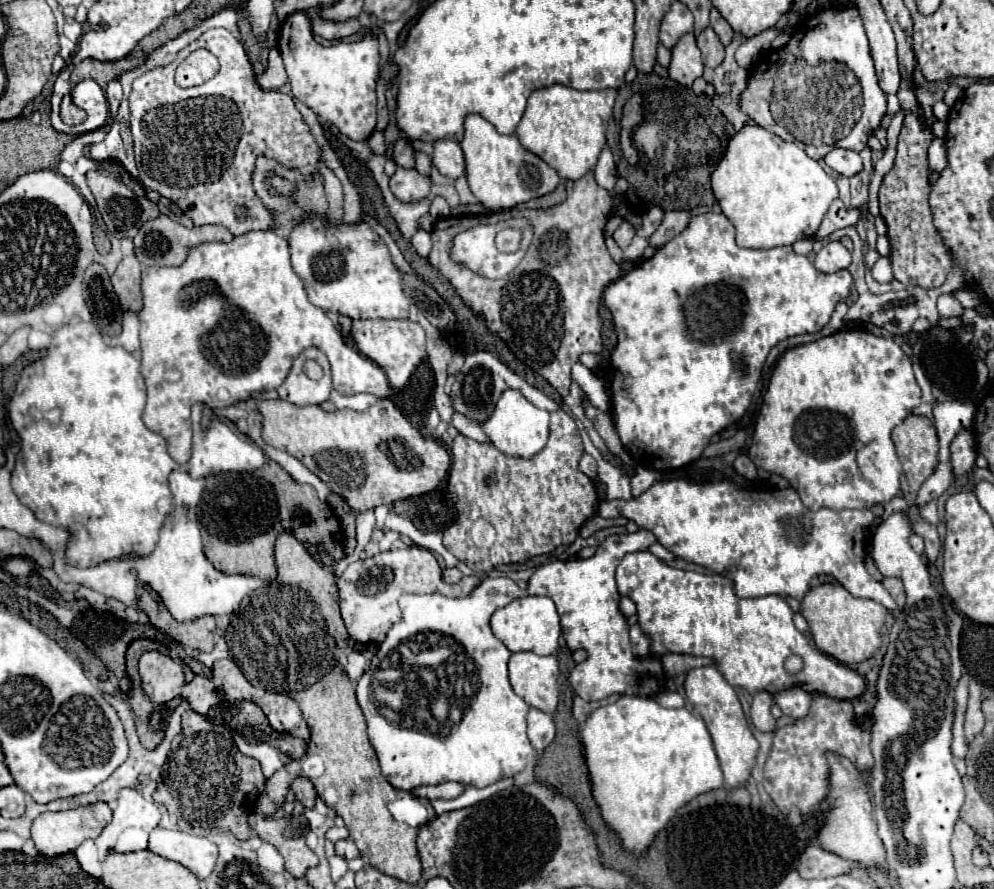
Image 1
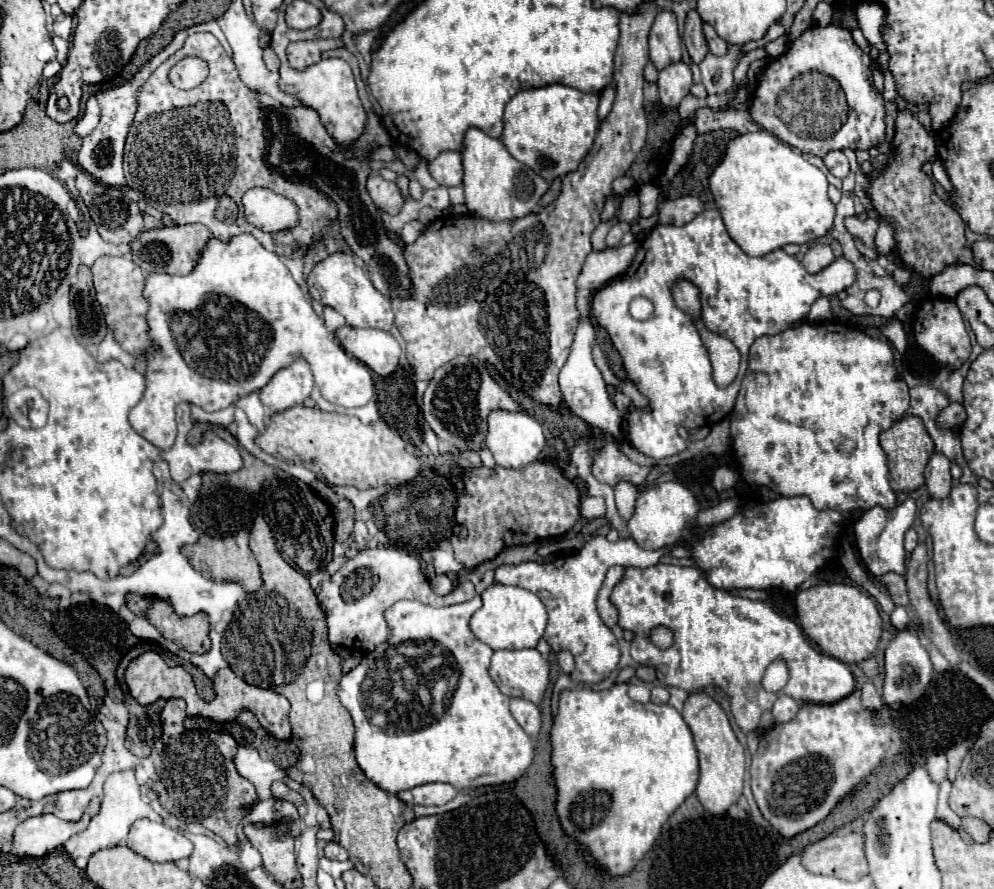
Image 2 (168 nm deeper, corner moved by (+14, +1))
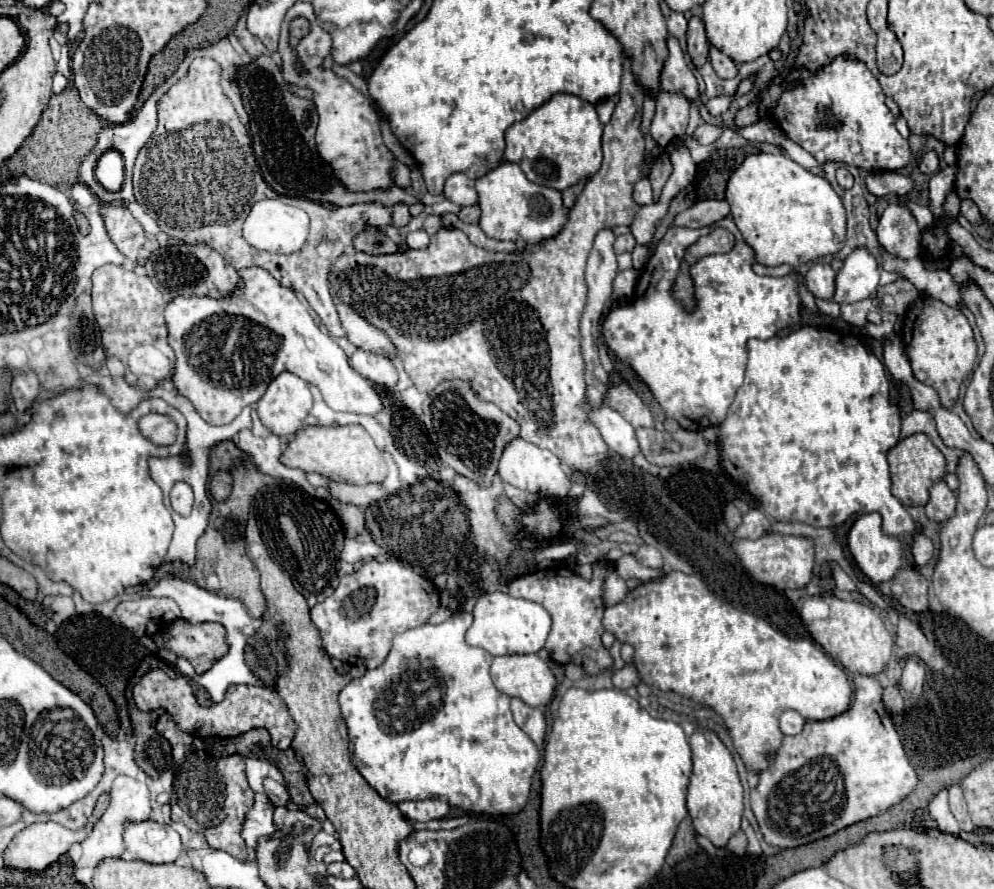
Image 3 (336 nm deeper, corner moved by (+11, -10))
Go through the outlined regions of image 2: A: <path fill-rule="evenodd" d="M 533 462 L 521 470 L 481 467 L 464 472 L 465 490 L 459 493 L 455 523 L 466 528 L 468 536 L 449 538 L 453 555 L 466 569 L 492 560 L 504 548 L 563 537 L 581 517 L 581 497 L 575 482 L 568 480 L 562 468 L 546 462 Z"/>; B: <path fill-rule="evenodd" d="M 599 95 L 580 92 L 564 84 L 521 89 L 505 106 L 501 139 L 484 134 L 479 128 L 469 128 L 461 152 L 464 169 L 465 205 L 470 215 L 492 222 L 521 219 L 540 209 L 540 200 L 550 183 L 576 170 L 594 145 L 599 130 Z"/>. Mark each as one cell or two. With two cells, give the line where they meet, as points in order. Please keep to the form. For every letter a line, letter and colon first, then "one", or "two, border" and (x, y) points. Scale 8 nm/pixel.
A: one
B: two, border (501, 139), (505, 149), (511, 155), (531, 167), (549, 183)

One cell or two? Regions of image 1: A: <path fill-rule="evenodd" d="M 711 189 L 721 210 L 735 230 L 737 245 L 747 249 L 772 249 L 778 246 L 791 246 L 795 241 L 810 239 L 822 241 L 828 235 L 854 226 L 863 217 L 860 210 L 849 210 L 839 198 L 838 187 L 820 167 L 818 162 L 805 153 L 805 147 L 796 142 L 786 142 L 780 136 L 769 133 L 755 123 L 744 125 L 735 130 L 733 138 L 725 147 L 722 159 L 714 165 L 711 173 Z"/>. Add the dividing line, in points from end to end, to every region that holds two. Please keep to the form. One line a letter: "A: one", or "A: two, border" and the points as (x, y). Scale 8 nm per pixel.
A: two, border (838, 198), (827, 208), (813, 238)

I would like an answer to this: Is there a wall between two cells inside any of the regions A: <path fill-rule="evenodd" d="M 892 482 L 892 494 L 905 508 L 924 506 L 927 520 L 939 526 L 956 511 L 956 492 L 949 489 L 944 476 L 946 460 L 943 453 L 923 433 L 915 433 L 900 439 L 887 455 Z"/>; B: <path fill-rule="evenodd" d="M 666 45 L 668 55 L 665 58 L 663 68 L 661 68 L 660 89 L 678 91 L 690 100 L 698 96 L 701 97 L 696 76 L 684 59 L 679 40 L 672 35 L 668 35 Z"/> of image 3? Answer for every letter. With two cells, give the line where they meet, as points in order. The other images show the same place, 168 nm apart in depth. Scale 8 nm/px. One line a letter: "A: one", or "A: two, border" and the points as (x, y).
A: two, border (943, 479), (937, 480), (928, 489), (928, 500), (924, 505)
B: one

